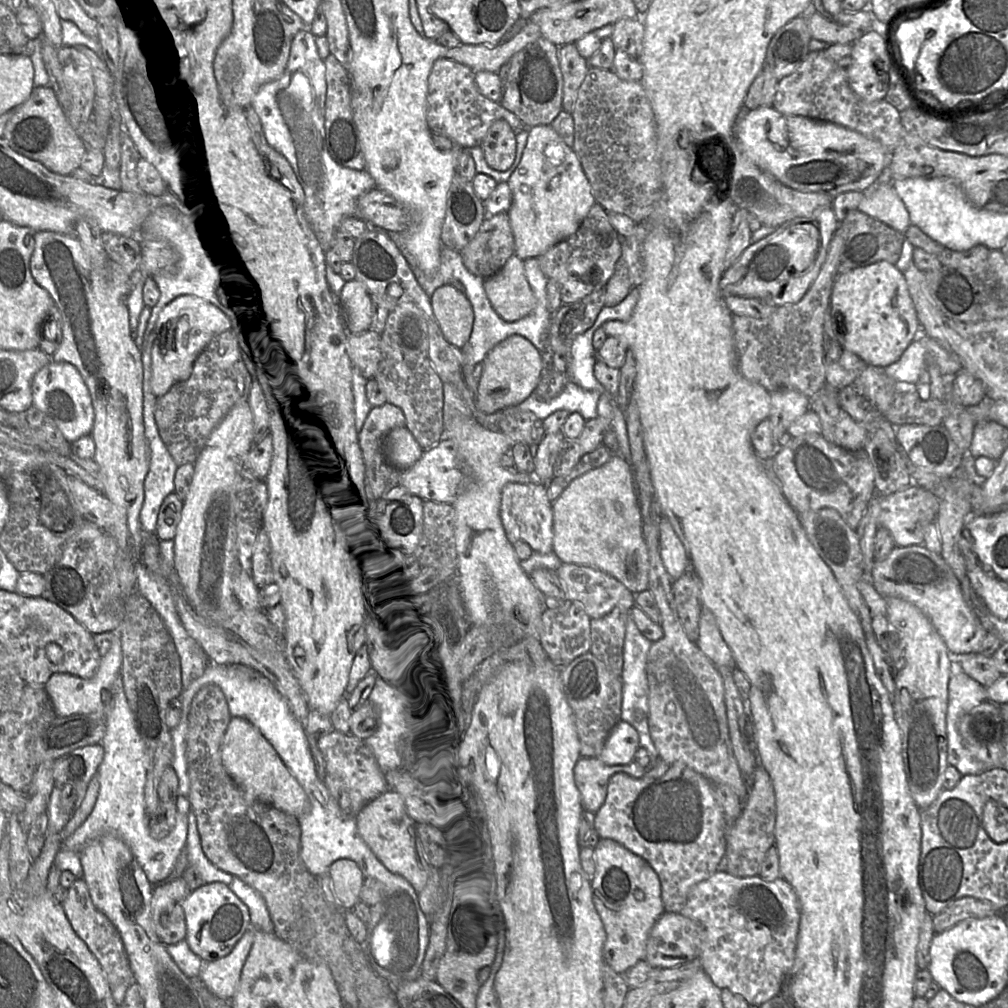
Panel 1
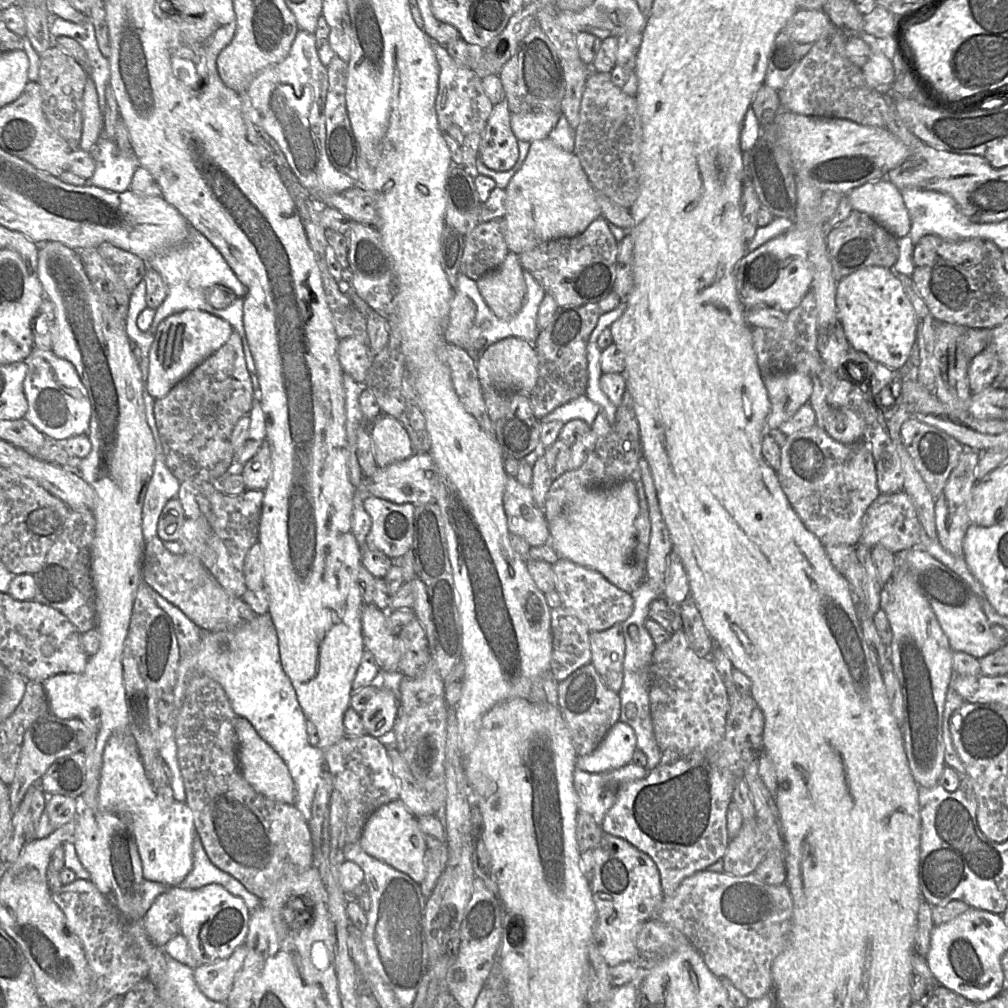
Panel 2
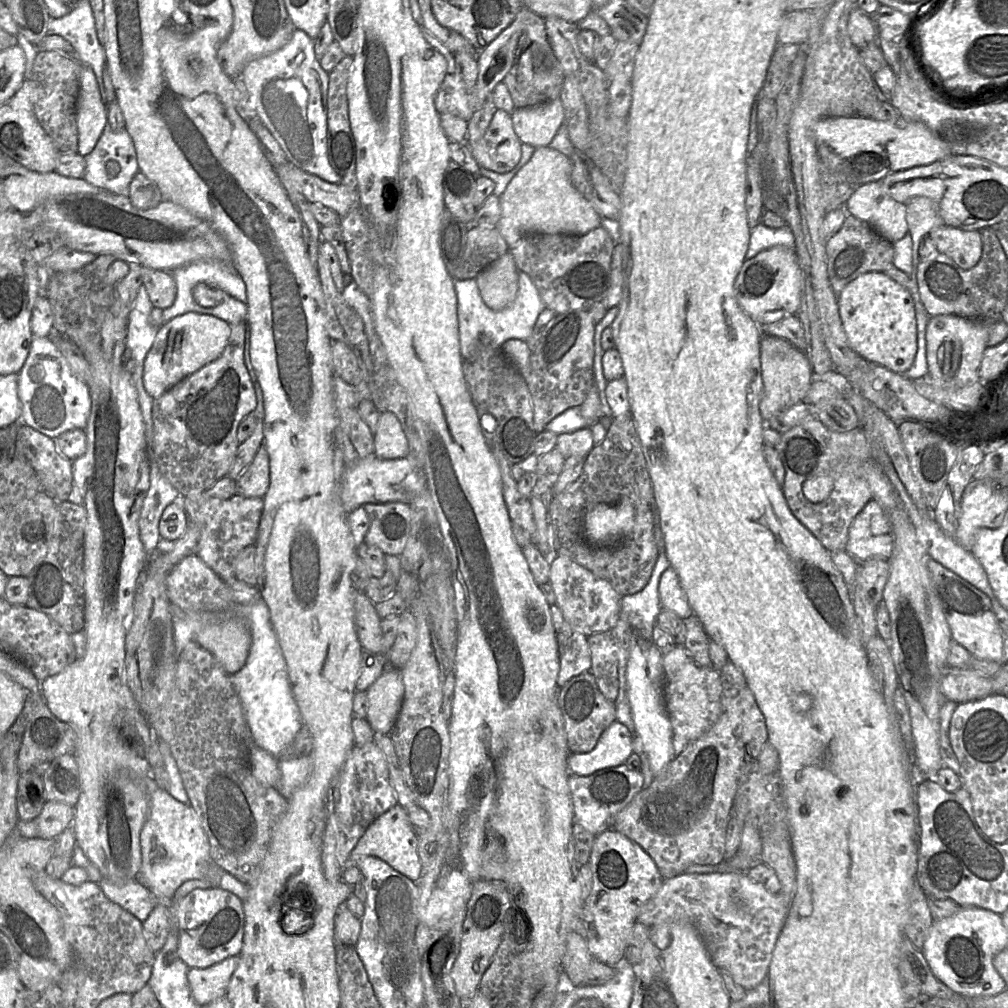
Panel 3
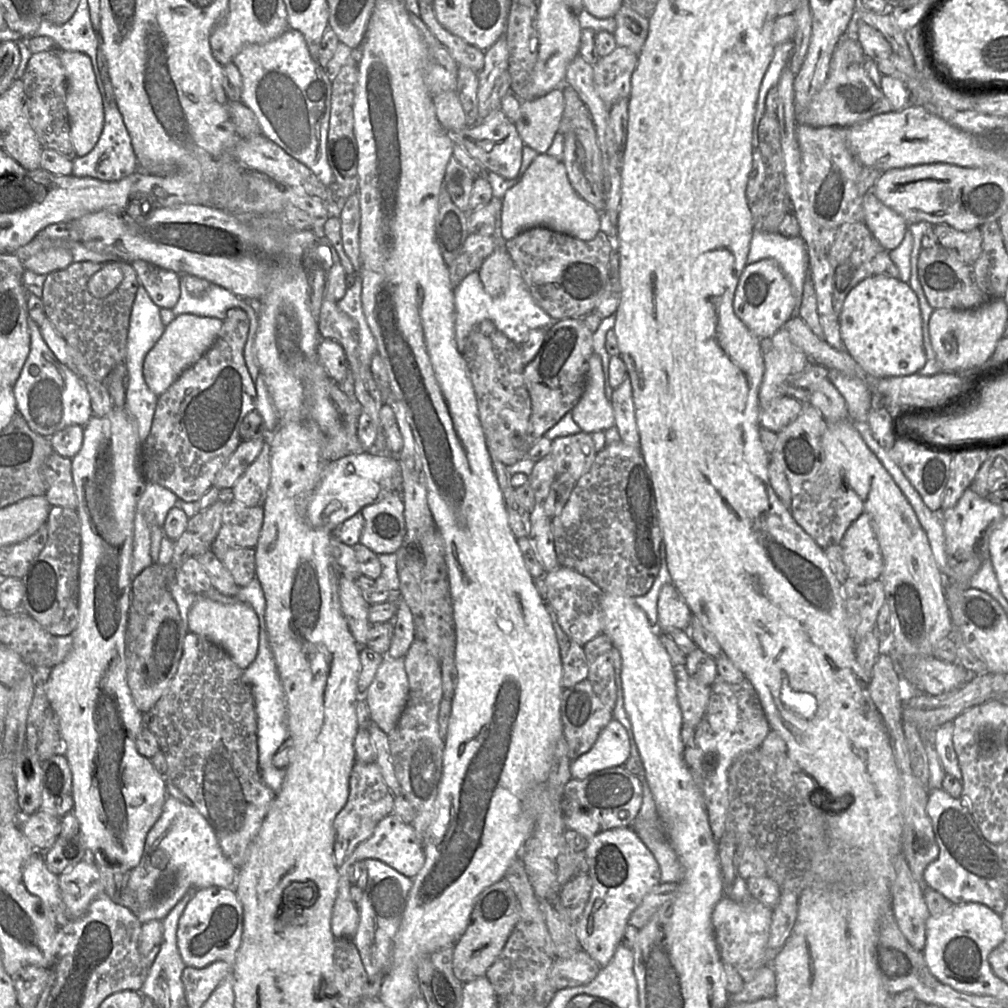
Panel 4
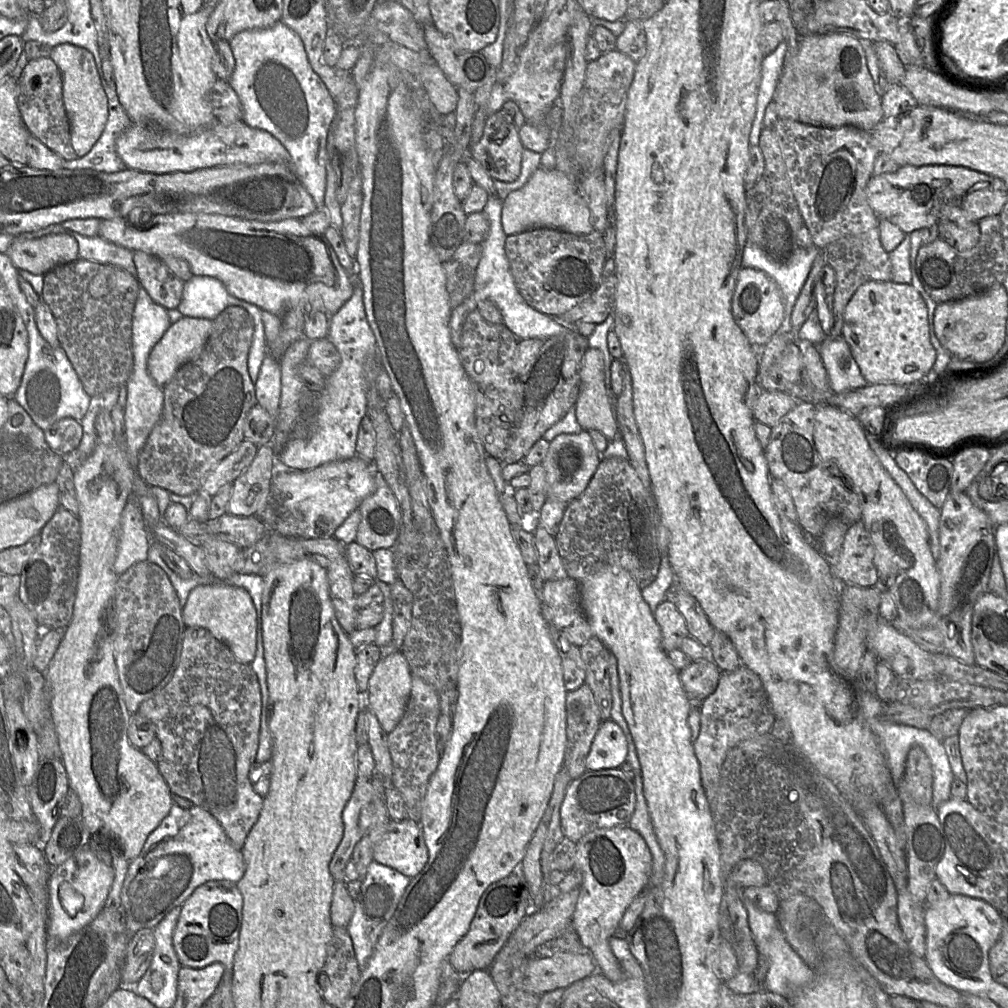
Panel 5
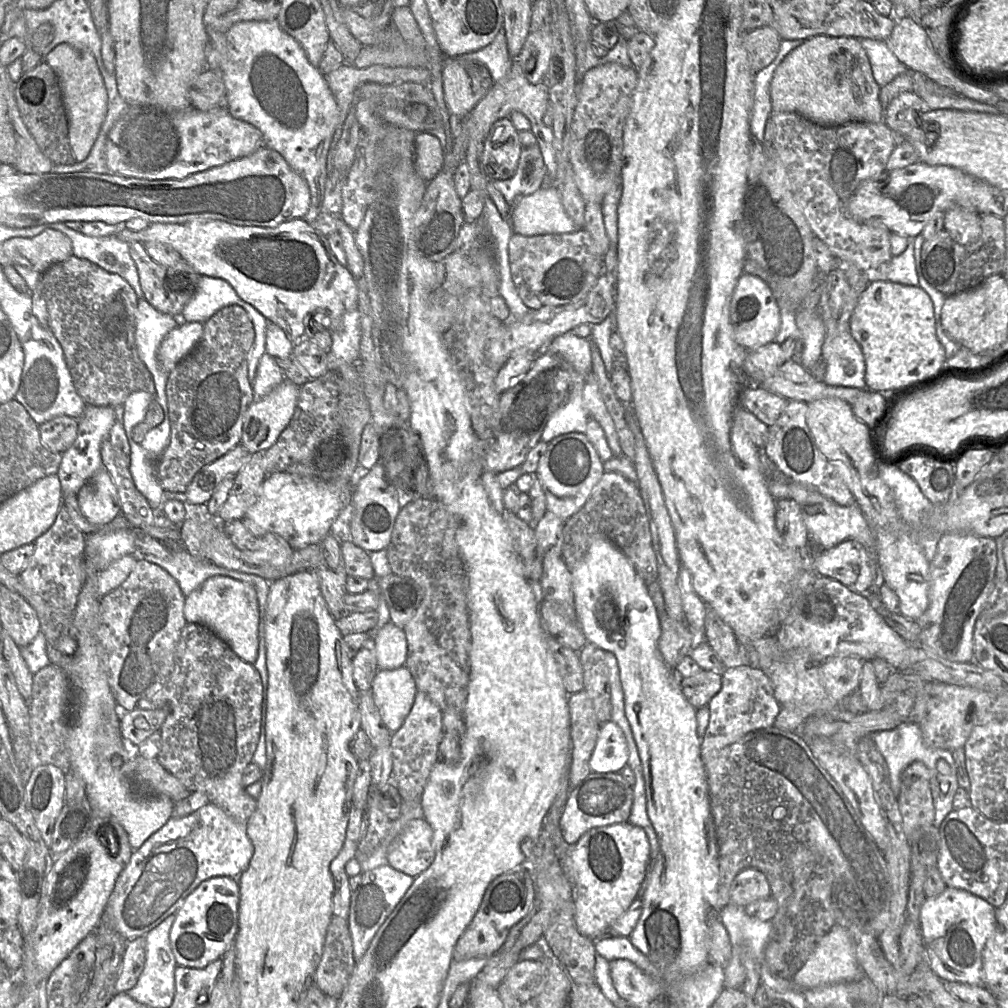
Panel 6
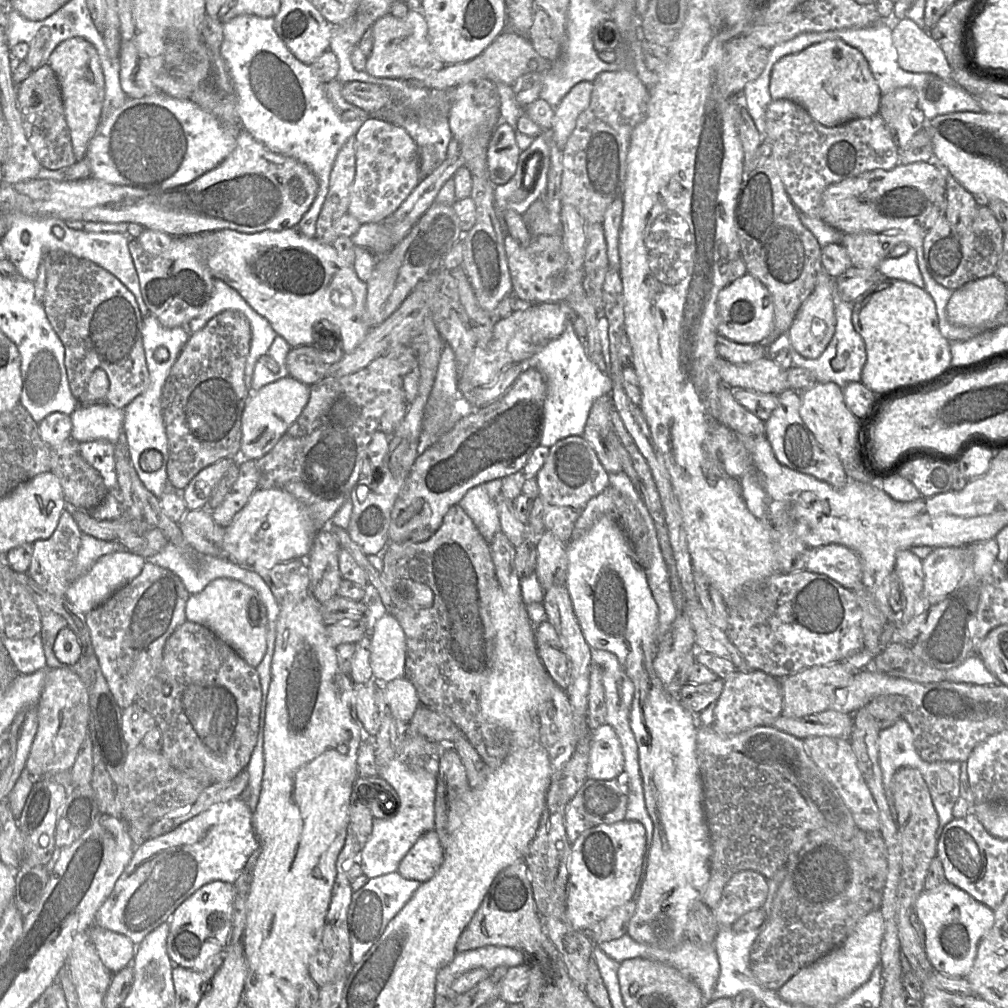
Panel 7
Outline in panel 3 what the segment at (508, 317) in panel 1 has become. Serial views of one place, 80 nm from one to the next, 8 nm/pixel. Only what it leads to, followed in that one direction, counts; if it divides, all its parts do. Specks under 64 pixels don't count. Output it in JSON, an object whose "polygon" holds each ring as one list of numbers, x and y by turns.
{"polygon":[[509,252,476,277,481,298,493,311,504,310,514,302,518,293,518,280,519,270]]}

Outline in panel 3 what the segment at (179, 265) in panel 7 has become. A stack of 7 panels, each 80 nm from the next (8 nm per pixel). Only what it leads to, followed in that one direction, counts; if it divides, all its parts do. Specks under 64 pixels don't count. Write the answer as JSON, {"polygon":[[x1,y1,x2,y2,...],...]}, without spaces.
{"polygon":[[143,266,142,276,143,284,154,307,166,309,173,305,177,286,171,271]]}

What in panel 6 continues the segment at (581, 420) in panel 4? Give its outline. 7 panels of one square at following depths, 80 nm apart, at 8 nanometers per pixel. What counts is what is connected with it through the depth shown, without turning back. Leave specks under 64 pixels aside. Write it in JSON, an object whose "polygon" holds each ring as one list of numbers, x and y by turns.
{"polygon":[[589,374,583,389,583,405,589,415,589,419,596,420,604,430,608,445,615,456,624,456,619,445,614,422,606,408,597,383]]}

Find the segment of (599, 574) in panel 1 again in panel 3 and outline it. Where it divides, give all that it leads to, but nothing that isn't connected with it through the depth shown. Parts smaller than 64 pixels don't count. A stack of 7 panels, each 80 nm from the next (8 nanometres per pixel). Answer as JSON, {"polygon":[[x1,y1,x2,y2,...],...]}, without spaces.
{"polygon":[[557,555,550,565,549,584,556,596,556,605,573,630,589,637,607,632,620,618,621,596,610,583,596,577,566,555]]}

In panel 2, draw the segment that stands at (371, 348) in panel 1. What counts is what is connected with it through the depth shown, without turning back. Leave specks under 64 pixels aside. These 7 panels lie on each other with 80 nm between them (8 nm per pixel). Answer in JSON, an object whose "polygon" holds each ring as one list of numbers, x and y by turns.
{"polygon":[[349,337,339,341,338,359,343,372,362,386,372,365,373,356,370,347,357,338]]}

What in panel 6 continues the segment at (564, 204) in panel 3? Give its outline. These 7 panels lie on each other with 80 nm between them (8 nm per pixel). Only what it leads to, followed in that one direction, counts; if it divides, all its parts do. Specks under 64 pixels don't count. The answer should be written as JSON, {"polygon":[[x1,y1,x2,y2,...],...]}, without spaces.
{"polygon":[[555,185,544,186,531,195,521,196,511,207,510,225,514,234,537,236,578,231,564,210]]}

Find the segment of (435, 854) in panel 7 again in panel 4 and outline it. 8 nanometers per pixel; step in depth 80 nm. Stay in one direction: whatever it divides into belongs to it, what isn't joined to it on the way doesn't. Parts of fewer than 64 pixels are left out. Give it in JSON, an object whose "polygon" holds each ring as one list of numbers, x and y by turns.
{"polygon":[[391,813,385,816,375,827,373,834,360,843,344,863,337,867,338,874,346,874,351,865,366,859,379,860,412,880,423,867,425,854,422,843,419,841,412,825,405,823]]}

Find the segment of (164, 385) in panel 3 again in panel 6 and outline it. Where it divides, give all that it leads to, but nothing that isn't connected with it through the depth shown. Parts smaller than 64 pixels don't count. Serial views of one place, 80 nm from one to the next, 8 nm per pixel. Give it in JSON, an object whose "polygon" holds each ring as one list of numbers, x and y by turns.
{"polygon":[[186,322,171,330,161,342,158,349,158,362,167,373,188,355,202,337,204,323]]}

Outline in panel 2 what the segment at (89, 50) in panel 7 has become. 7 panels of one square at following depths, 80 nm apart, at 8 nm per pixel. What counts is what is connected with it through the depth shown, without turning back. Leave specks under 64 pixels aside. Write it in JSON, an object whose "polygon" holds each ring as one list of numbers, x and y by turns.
{"polygon":[[88,76,83,95,83,125,79,149,89,152,103,135,104,120,99,108,96,85]]}

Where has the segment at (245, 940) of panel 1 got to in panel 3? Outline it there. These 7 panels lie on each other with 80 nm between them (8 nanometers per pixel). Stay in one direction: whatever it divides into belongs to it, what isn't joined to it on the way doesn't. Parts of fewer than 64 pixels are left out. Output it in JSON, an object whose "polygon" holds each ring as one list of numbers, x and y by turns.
{"polygon":[[239,955,227,957,207,968,189,968,187,980,194,1001,201,1007,226,996]]}

